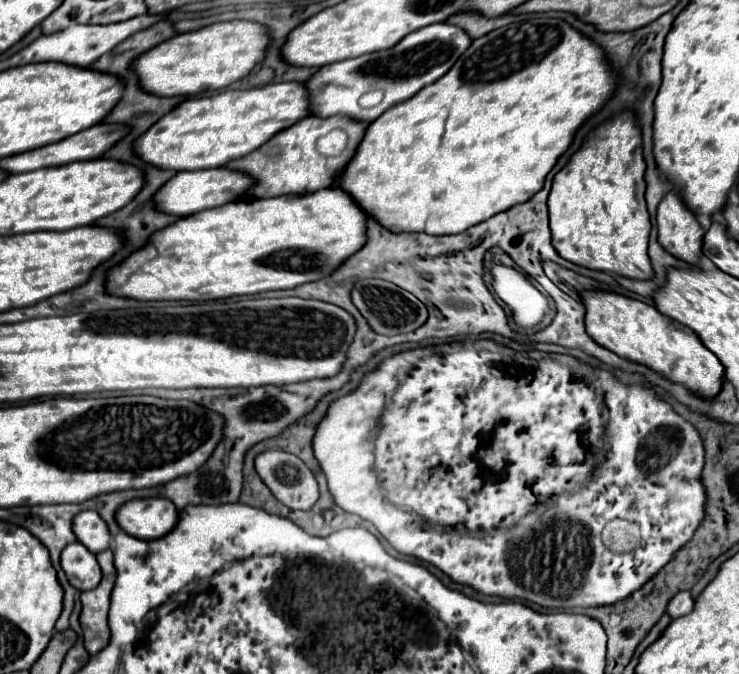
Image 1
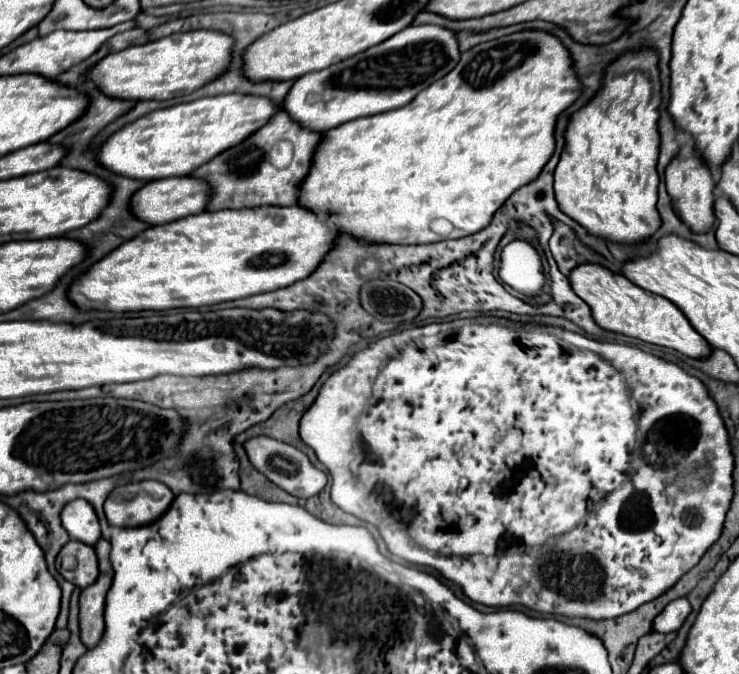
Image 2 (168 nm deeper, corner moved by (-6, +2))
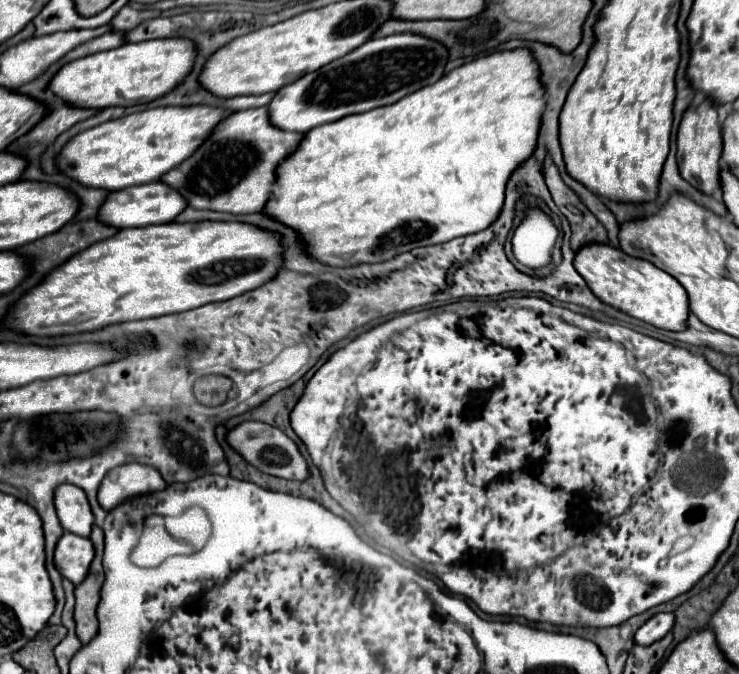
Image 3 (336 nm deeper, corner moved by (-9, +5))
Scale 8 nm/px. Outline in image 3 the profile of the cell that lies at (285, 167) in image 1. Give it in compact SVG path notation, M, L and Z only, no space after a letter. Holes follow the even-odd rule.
M267 108L239 110L221 120L221 124L213 128L193 156L161 176L161 182L177 190L189 206L199 210L233 214L261 212L271 198L271 186L275 182L275 168L279 160L289 156L301 138L301 132L285 132L271 126Z

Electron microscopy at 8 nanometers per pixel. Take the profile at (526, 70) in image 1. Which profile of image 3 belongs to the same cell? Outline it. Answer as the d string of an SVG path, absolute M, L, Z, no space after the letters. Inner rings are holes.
M525 48L511 50L511 52L495 52L489 56L475 58L473 62L463 64L455 68L453 72L449 72L447 76L443 76L437 84L431 84L429 88L421 88L401 98L397 104L345 116L337 122L321 124L309 130L303 136L301 144L297 144L295 152L289 154L285 160L281 160L281 164L277 166L277 182L273 184L273 200L269 200L269 204L263 208L263 214L297 230L299 240L305 244L305 252L313 260L333 266L333 268L349 268L357 264L379 264L419 246L441 244L441 242L449 242L465 234L481 232L499 216L501 206L503 206L503 196L505 196L505 184L511 172L521 164L521 160L529 158L529 152L533 152L533 144L537 142L537 132L541 124L541 108L545 108L543 96L545 92L541 92L537 64L533 64L533 58L529 56Z

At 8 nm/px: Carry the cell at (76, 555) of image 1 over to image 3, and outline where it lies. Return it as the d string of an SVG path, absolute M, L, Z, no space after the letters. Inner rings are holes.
M65 532L55 548L55 566L73 584L79 584L87 572L89 564L93 560L93 544L89 538Z

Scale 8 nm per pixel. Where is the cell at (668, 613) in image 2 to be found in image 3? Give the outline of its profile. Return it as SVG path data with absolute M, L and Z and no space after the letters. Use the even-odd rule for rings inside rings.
M655 614L651 620L647 620L633 636L633 642L639 646L651 646L653 642L661 640L675 624L673 614Z

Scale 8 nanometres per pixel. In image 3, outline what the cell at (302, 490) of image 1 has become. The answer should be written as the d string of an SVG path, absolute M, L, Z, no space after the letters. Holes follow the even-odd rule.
M241 422L227 434L227 442L249 464L253 464L257 470L265 474L287 478L287 480L305 480L309 476L307 462L299 454L297 444L291 438L287 438L279 428L273 428L269 424L259 424L259 422Z

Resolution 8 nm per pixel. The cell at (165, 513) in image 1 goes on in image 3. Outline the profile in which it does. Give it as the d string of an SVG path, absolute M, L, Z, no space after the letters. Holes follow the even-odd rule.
M137 462L111 468L111 472L107 474L109 476L105 476L99 486L99 504L103 506L103 510L115 508L117 504L121 504L121 500L127 500L129 496L157 492L167 486L157 468Z

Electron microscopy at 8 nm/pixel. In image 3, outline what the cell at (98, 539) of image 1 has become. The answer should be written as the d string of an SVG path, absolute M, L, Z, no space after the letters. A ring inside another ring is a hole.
M59 484L55 488L55 510L61 518L63 530L69 530L79 536L89 536L93 526L93 514L87 502L85 492L73 484Z

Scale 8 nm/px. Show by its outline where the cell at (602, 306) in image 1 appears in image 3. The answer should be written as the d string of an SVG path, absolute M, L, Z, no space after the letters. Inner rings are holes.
M591 242L575 252L573 264L575 270L589 284L593 294L605 304L611 304L627 312L629 316L635 316L657 328L681 330L685 326L685 316L689 312L687 308L689 300L685 296L685 288L681 288L681 284L673 276L669 276L669 272L663 272L649 260L633 258L609 244Z

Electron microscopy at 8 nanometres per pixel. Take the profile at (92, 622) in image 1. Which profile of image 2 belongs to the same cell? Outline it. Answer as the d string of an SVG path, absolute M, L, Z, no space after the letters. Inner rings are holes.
M98 555L100 561L100 577L90 587L80 593L80 627L82 627L82 643L88 649L96 647L96 643L104 635L104 605L106 595L112 585L112 563L110 555Z

